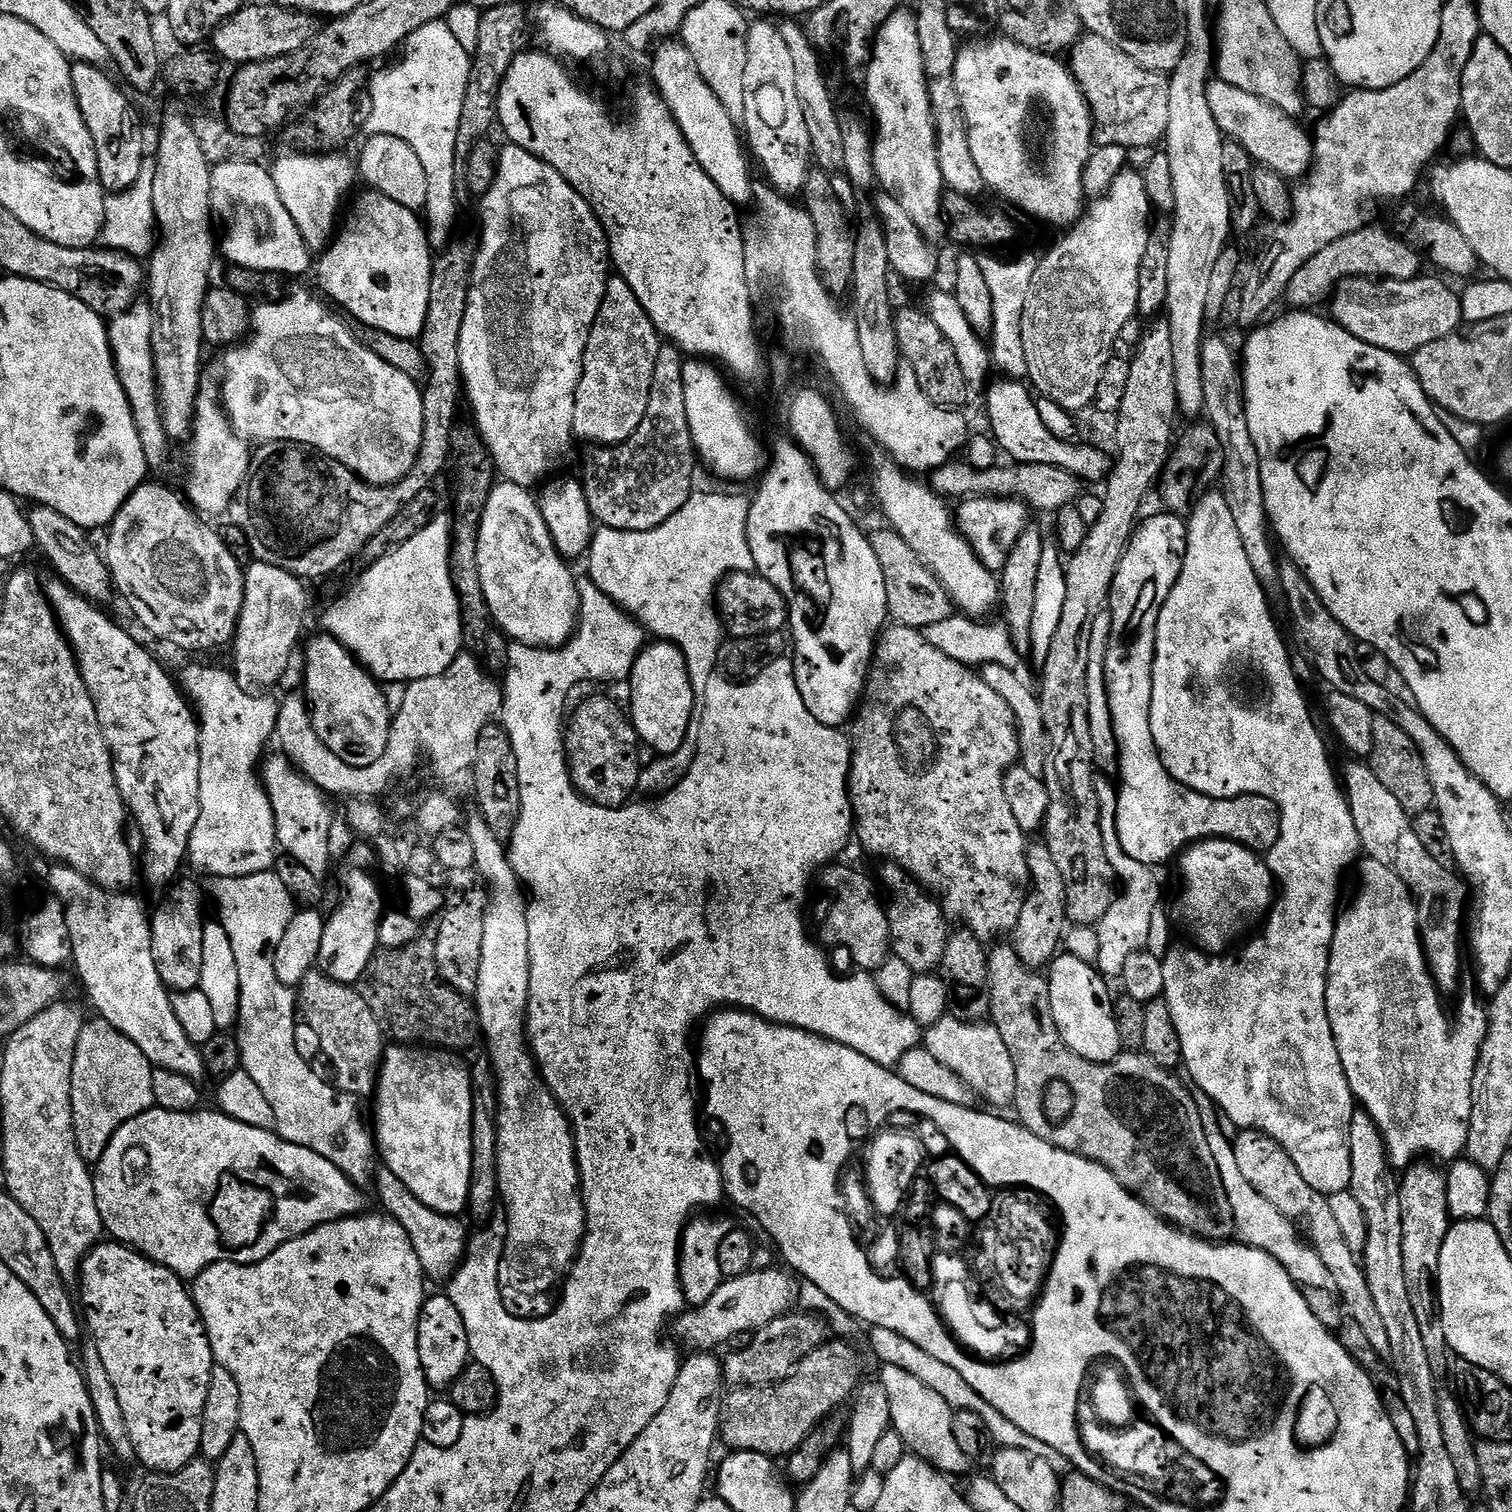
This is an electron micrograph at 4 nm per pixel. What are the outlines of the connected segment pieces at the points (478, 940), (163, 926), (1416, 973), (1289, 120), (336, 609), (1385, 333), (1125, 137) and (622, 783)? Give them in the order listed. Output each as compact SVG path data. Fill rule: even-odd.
M483 887L468 888L447 908L448 905L439 913L440 925L434 933L438 970L451 988L472 998L478 986L478 970L482 970L482 934L486 927L488 893Z
M180 878L167 889L168 897L157 912L151 913L152 953L158 966L162 982L173 993L193 992L199 989L202 978L202 934L206 917L204 917L204 900L202 888L192 880Z
M1364 858L1359 861L1359 864L1360 885L1356 888L1356 897L1353 898L1352 905L1345 912L1343 909L1337 915L1336 929L1328 959L1326 1014L1330 1018L1330 1030L1338 1046L1338 1058L1342 1058L1342 1070L1346 1070L1346 1082L1350 1082L1352 1099L1363 1111L1367 1112L1382 1134L1388 1151L1388 1162L1393 1169L1407 1170L1421 1158L1436 1158L1432 1156L1441 1156L1442 1159L1448 1160L1447 1162L1452 1162L1463 1157L1468 1147L1468 1127L1472 1117L1472 1083L1476 1063L1480 1057L1480 1047L1488 1033L1488 1008L1485 1001L1475 991L1474 993L1465 991L1459 997L1461 998L1460 1009L1456 1012L1456 1021L1453 1024L1448 1021L1448 1016L1444 1013L1444 1004L1440 1001L1442 993L1432 981L1432 975L1428 973L1428 959L1424 957L1424 944L1420 940L1420 914L1412 893L1390 869L1382 866L1382 862Z
M1219 78L1208 82L1208 102L1210 114L1214 114L1214 122L1218 122L1220 131L1227 139L1241 144L1259 167L1269 168L1289 182L1299 181L1311 168L1312 140L1309 133L1307 136L1293 117L1270 102L1246 94L1246 90L1238 90L1238 86L1230 86L1230 82Z
M447 515L434 518L426 530L418 530L418 534L402 546L393 548L380 560L371 561L352 592L326 609L320 620L324 627L321 629L385 685L407 686L413 680L434 678L445 672L464 648L460 599L452 581L452 525Z
M1421 274L1415 280L1382 280L1354 276L1336 285L1330 297L1331 304L1331 319L1341 324L1350 334L1354 334L1354 338L1362 338L1362 342L1370 346L1378 346L1405 358L1411 357L1422 346L1430 346L1430 342L1438 342L1438 338L1446 338L1462 324L1457 289L1447 288L1442 281L1427 274Z
M1091 34L1081 35L1070 50L1072 77L1086 98L1094 124L1094 140L1099 146L1120 146L1127 150L1148 148L1163 141L1170 122L1170 90L1161 73L1143 68L1134 58L1122 54L1118 46Z
M592 696L584 700L576 708L576 713L567 721L564 750L568 758L568 771L572 774L572 783L577 792L593 804L601 804L604 808L618 808L629 803L628 796L637 791L640 782L641 761L636 761L632 753L632 743L637 743L638 737L631 723L626 722L626 716L620 713L620 708L612 700L604 696Z

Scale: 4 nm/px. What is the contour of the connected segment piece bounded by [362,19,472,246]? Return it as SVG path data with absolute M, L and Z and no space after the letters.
M447 19L443 20L435 20L434 22L430 22L426 26L422 26L418 30L414 30L414 34L410 34L410 38L404 41L402 45L402 53L404 52L404 57L401 58L397 64L392 64L389 68L384 68L380 73L377 74L376 77L372 80L372 113L368 116L368 121L363 121L362 128L368 136L377 136L378 134L390 134L394 138L402 138L402 142L406 142L406 146L410 146L414 150L414 154L418 154L419 160L422 162L422 170L426 170L426 182L428 183L428 206L426 209L426 227L430 233L430 239L433 245L436 246L444 246L449 243L453 239L454 233L452 233L452 227L456 224L456 167L458 167L458 161L456 158L456 143L458 142L458 121L462 119L462 98L466 98L466 82L470 78L470 66L472 65L472 57L469 52L466 50L462 50L462 45L458 43L458 38L454 38L454 34L450 31L450 26L448 25Z

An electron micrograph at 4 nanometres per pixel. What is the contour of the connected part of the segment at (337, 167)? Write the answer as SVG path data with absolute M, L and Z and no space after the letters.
M304 150L296 151L300 152L288 152L285 156L278 157L276 165L271 165L270 171L274 186L278 188L278 198L282 198L282 206L286 206L290 218L294 218L298 234L302 234L306 246L313 254L320 254L334 239L338 217L349 199L348 191L358 184L358 168L353 161L351 164L346 157L340 156L344 154L309 154Z

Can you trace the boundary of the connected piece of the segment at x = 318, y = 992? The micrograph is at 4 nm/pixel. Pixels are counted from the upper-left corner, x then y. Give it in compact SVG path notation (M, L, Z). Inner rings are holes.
M313 970L308 972L306 978L302 978L298 985L298 1012L303 1023L305 1020L309 1030L316 1035L325 1058L332 1063L333 1070L337 1072L336 1080L334 1079L335 1087L357 1098L371 1097L376 1090L380 1065L386 1051L386 1033L381 1028L378 1018L374 1018L374 1010L366 1006L366 998L362 998L362 994L353 985L343 984L324 972Z

